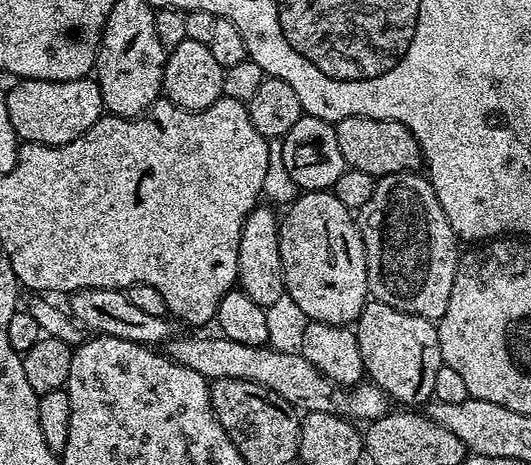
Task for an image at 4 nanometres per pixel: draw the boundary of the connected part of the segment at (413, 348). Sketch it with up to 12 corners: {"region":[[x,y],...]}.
{"region":[[369,299],[354,321],[367,379],[400,406],[433,399],[433,321]]}

